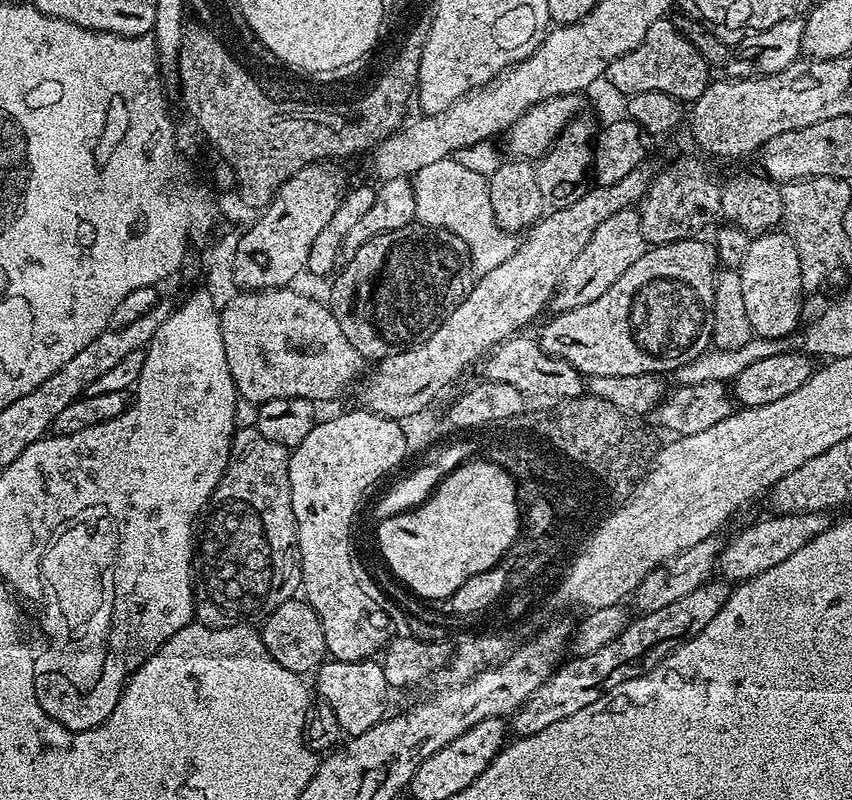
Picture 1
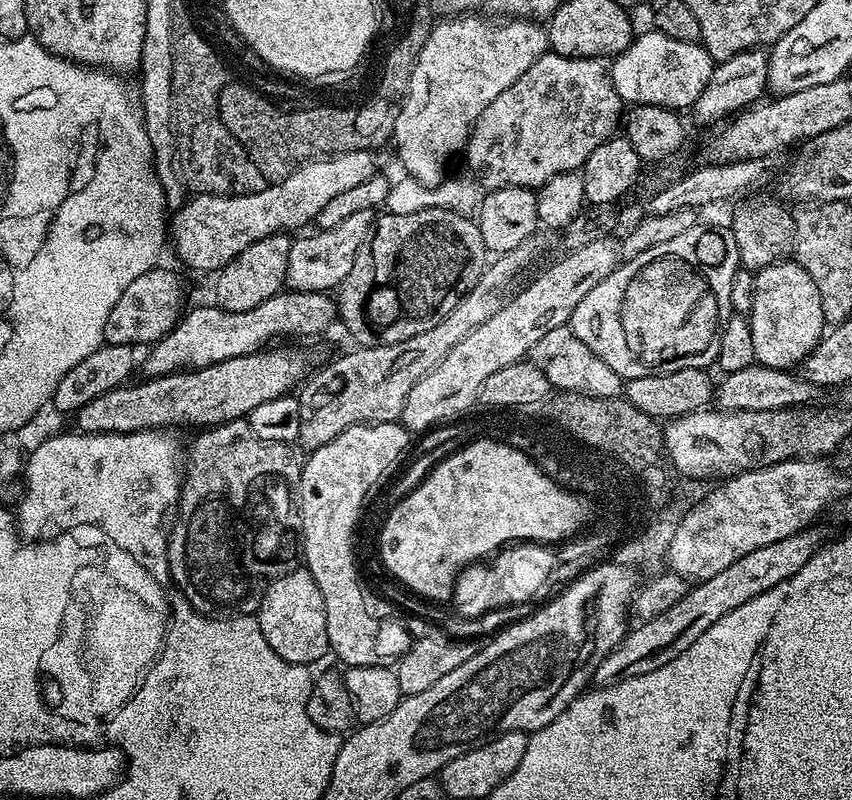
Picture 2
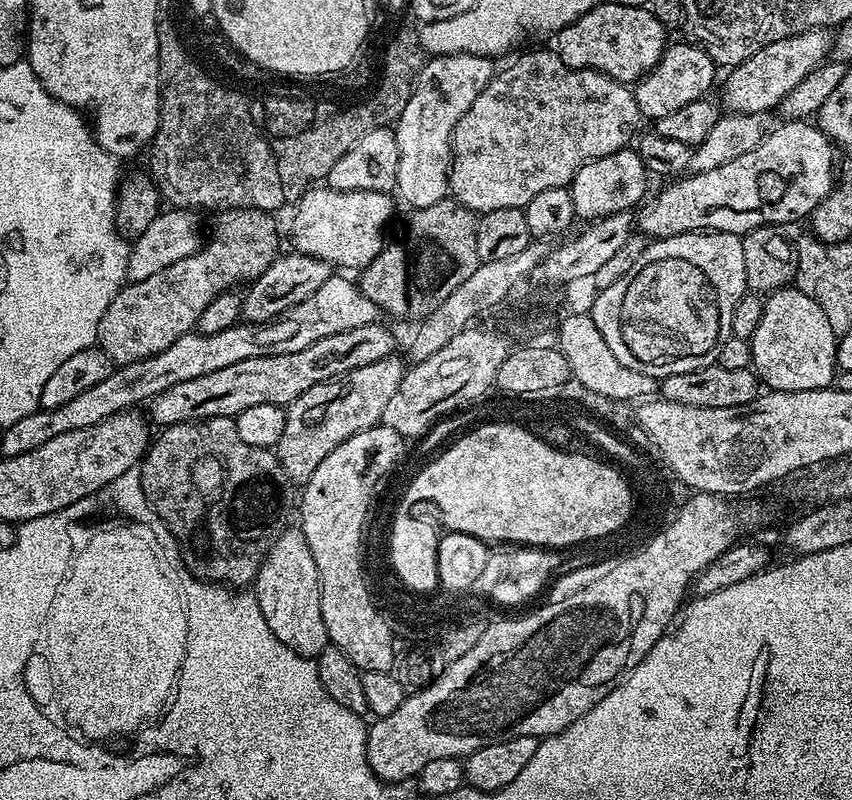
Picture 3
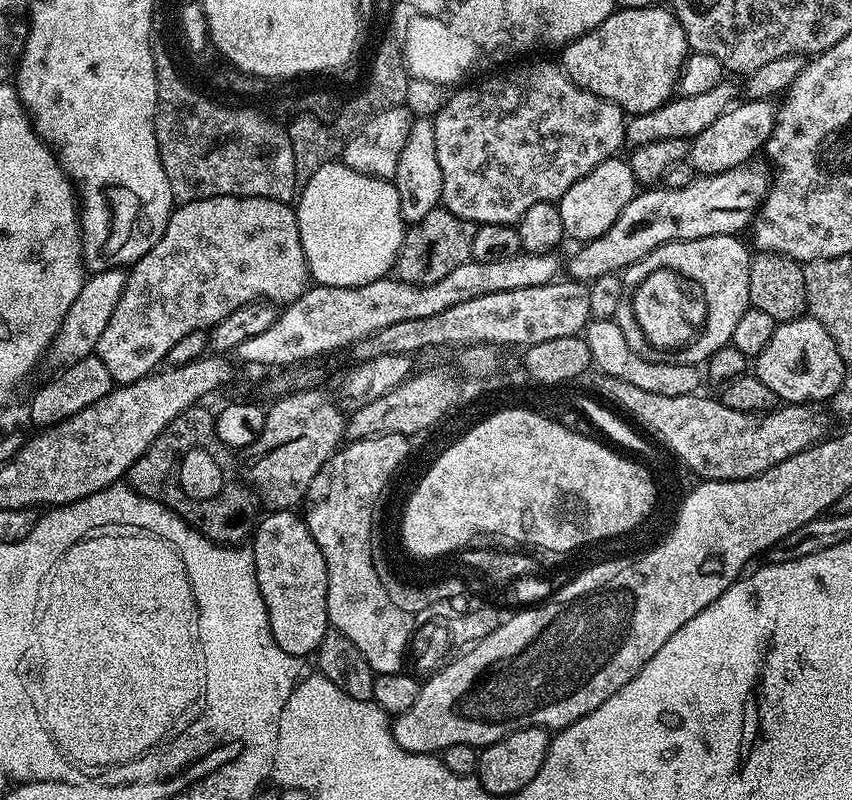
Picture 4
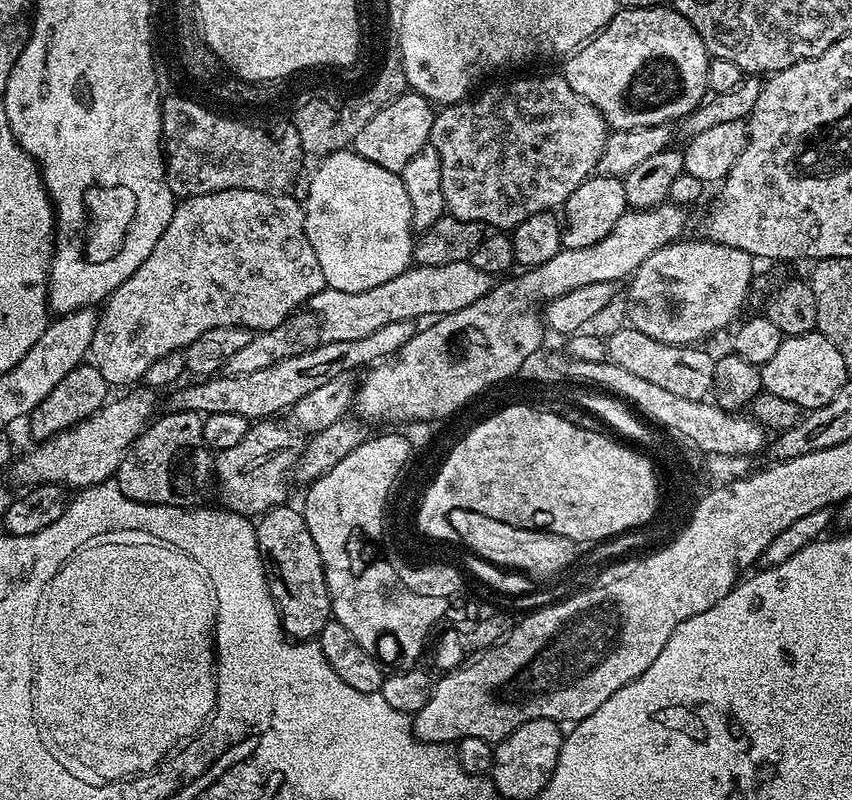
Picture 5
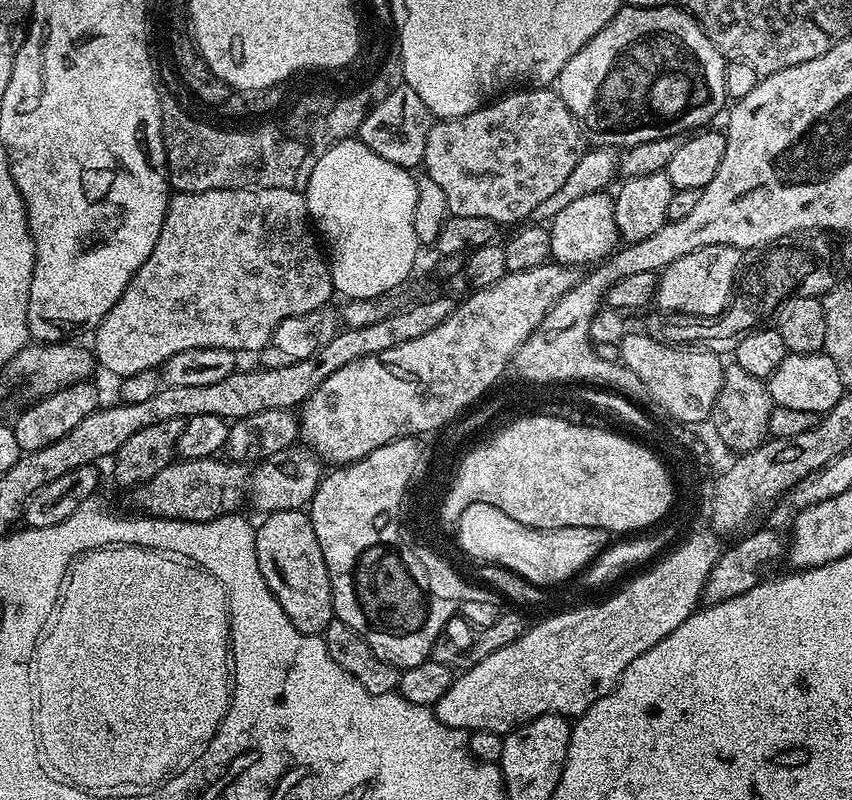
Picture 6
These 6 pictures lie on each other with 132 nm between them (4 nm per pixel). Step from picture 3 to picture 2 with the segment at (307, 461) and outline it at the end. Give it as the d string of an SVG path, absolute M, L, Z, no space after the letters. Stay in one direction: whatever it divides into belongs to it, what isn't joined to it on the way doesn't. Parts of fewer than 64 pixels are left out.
M485 267L480 281L457 302L454 310L450 310L442 322L438 322L438 326L422 334L414 334L414 338L406 338L406 342L394 342L390 346L353 347L353 352L330 361L321 372L313 371L312 381L310 376L298 392L302 414L299 447L311 450L326 446L326 442L338 438L342 430L355 424L399 421L402 406L416 383L442 358L446 358L446 354L466 334L470 334L470 330L486 322L486 318L496 312L496 300L500 300L500 284L488 282L487 275L491 275L489 267Z

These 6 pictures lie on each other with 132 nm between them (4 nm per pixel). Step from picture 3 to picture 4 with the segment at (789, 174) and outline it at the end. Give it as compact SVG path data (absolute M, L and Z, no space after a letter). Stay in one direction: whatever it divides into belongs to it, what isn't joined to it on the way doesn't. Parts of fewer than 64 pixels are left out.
M749 162L709 176L697 175L696 179L690 182L690 186L678 186L677 188L652 186L641 191L630 202L630 206L626 206L626 210L622 210L622 214L618 214L618 222L614 222L614 226L610 226L610 230L606 230L606 234L581 243L577 247L580 249L573 254L572 262L569 266L567 263L567 275L573 280L591 282L602 275L623 273L624 269L631 264L637 264L639 260L646 258L646 254L658 250L658 246L669 244L675 240L697 240L707 236L735 236L743 233L743 228L747 224L749 227L755 221L760 209L764 207L764 201L770 191L770 172L768 176L767 170L756 163Z

